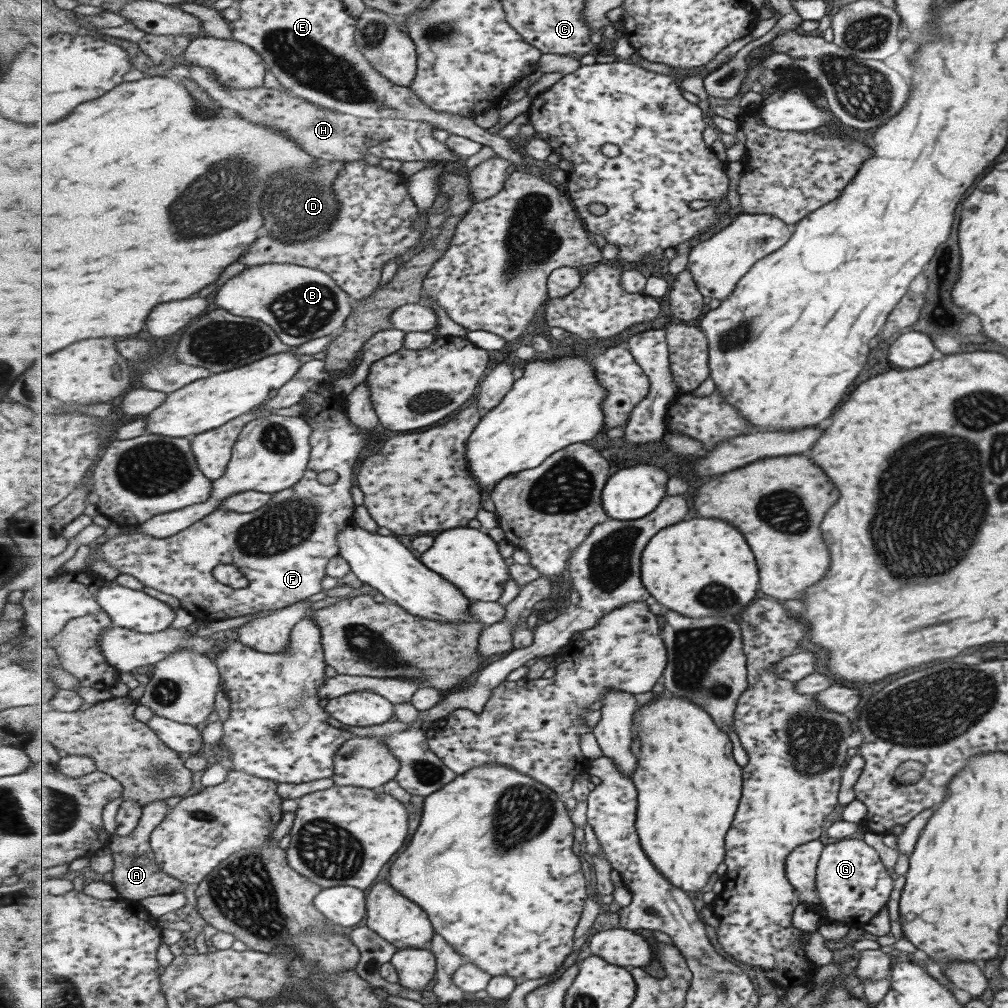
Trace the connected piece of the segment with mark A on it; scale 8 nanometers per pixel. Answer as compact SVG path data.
M161 799L145 805L137 828L129 836L119 836L116 833L111 836L109 848L113 857L112 883L120 892L122 898L141 901L153 896L171 894L182 888L183 881L167 874L155 860L155 851L151 848L151 835L154 830L167 818L171 809L167 806L167 800Z

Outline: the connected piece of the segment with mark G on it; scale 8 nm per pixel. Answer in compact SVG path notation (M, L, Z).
M839 839L826 844L819 855L815 876L821 904L813 908L820 914L821 924L839 921L848 927L863 928L881 906L886 906L893 887L893 880L883 867L879 854L863 839Z

